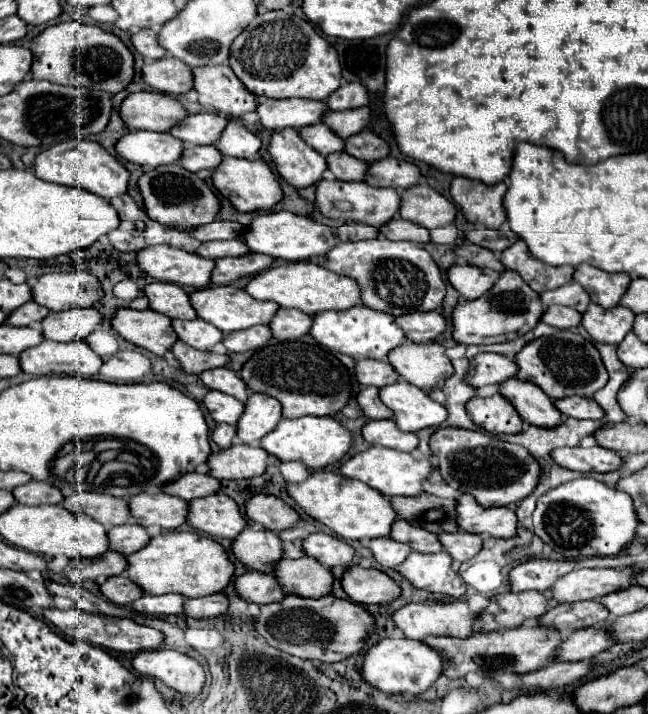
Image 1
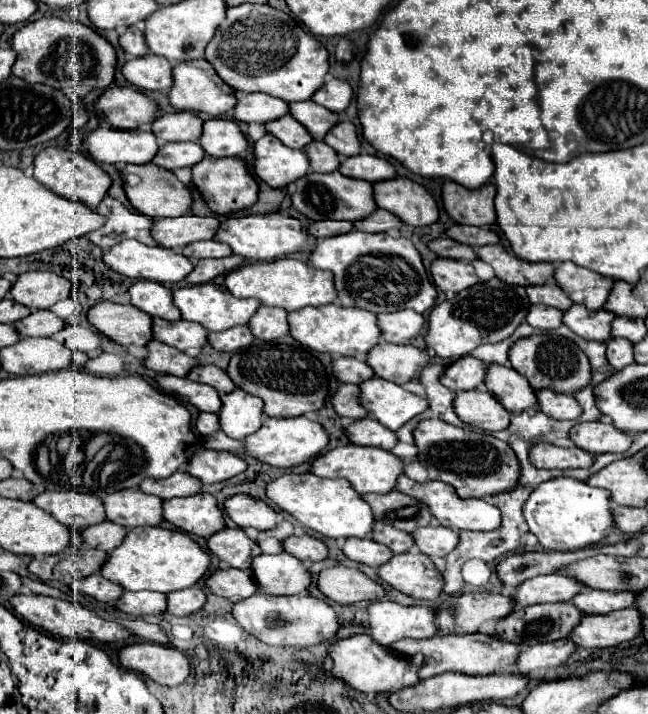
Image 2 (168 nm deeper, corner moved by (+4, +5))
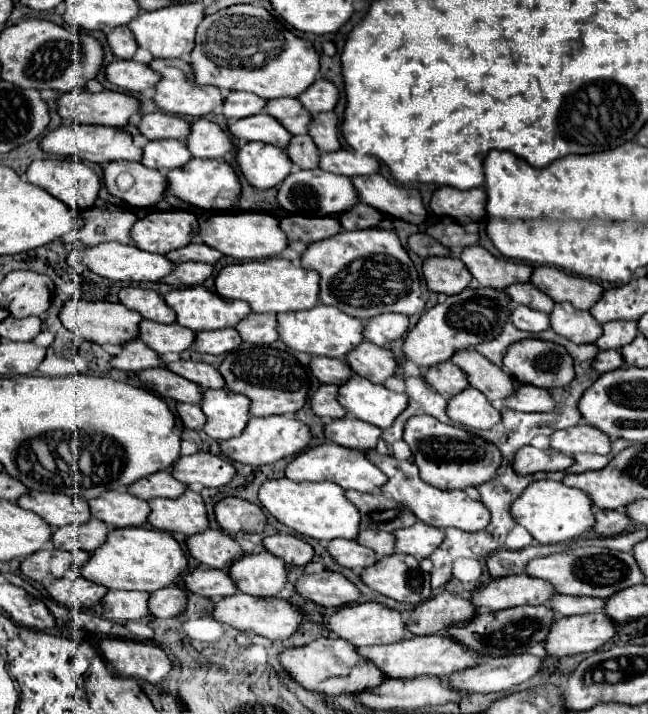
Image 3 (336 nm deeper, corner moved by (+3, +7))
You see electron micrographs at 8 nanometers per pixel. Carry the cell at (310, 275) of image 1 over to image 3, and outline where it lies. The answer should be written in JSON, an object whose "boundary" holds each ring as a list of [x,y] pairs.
{"boundary":[[[264,259],[224,265],[216,275],[214,289],[222,299],[242,299],[254,313],[288,313],[318,305],[318,273],[294,267],[288,259]]]}

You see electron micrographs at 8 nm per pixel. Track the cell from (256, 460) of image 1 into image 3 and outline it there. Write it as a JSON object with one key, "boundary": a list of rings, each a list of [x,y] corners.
{"boundary":[[[202,451],[188,457],[180,457],[172,467],[174,479],[184,485],[200,483],[202,487],[222,487],[232,481],[234,473],[236,469],[228,461]]]}

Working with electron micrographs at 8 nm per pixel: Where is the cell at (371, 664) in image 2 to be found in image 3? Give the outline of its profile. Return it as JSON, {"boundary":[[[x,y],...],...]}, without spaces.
{"boundary":[[[320,637],[312,643],[284,649],[278,655],[278,659],[282,669],[288,673],[288,677],[300,683],[304,689],[324,693],[324,695],[346,695],[346,693],[360,693],[362,689],[370,689],[382,681],[382,673],[378,673],[378,669],[374,669],[370,661],[358,657],[354,649],[356,647],[346,641]]]}

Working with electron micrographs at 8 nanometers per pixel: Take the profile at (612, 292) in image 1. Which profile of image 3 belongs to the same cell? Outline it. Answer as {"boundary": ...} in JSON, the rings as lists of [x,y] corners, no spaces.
{"boundary":[[[548,265],[534,267],[530,283],[550,295],[556,303],[568,301],[580,311],[588,311],[602,295],[602,287],[598,283]]]}

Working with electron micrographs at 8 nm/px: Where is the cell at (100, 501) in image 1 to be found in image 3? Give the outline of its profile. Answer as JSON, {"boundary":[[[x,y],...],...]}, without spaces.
{"boundary":[[[30,491],[28,495],[16,499],[16,505],[40,515],[52,527],[82,523],[90,519],[90,509],[86,509],[84,501],[72,499],[68,495],[58,495],[58,493]]]}

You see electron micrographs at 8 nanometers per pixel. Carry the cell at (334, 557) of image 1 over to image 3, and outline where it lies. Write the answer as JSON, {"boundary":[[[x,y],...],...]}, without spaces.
{"boundary":[[[276,533],[270,537],[262,539],[262,545],[268,553],[284,559],[286,565],[298,565],[304,567],[310,563],[314,549],[298,535],[286,535],[286,533]]]}

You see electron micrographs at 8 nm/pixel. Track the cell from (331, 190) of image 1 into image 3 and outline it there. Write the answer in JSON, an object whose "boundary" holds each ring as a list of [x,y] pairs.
{"boundary":[[[296,169],[292,171],[278,189],[278,203],[288,213],[302,213],[306,217],[320,217],[320,215],[340,215],[346,209],[354,207],[358,203],[358,197],[354,197],[354,185],[350,185],[348,177],[326,173],[322,169]]]}

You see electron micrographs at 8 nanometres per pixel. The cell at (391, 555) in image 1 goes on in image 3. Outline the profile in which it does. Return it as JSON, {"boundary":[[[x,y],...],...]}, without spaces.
{"boundary":[[[332,539],[326,551],[338,565],[348,567],[348,569],[370,567],[376,561],[376,553],[372,549],[366,549],[358,545],[356,541],[348,541],[348,539]]]}

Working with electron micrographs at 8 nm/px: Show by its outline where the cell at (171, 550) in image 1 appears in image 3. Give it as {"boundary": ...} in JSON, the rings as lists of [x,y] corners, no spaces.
{"boundary":[[[124,527],[112,529],[106,537],[106,543],[92,551],[90,559],[76,567],[80,577],[94,581],[106,589],[128,589],[128,591],[146,591],[162,589],[174,583],[174,579],[188,567],[186,553],[180,549],[176,539],[158,529],[146,527]]]}

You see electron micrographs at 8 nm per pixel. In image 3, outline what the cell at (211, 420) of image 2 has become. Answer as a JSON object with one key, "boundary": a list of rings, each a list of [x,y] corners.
{"boundary":[[[190,403],[176,405],[176,415],[188,429],[200,429],[204,425],[204,413],[200,413],[200,411],[202,409],[198,405],[190,405]]]}

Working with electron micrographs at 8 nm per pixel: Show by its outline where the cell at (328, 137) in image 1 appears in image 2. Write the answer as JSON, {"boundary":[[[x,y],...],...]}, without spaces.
{"boundary":[[[291,115],[267,123],[265,129],[291,149],[305,149],[313,141],[311,133],[301,123],[297,123],[297,119],[293,119]]]}

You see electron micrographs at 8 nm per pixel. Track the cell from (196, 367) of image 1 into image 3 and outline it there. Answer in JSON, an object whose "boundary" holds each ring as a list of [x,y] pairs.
{"boundary":[[[132,339],[122,345],[122,351],[112,357],[110,365],[122,371],[142,371],[148,367],[158,367],[162,363],[148,345],[144,345],[140,339]]]}

